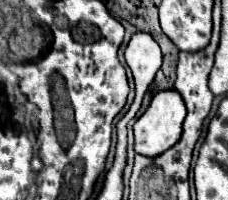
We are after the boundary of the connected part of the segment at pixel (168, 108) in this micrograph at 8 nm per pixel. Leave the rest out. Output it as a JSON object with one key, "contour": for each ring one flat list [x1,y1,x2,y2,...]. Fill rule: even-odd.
{"contour":[[161,89,153,95,145,113,135,121,135,151,155,157,173,147,181,137,185,103,175,89]]}

